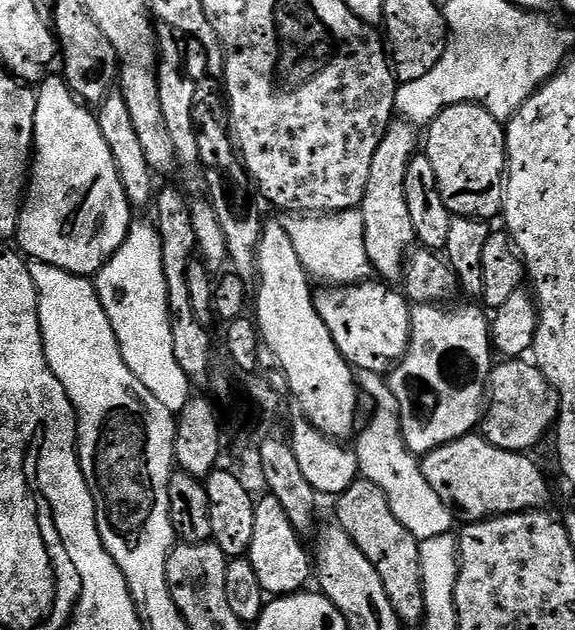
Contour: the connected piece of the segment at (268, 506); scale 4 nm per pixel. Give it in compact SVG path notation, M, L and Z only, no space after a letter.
M264 495L256 501L254 511L254 539L250 539L246 559L254 567L254 575L258 575L258 583L262 583L265 594L269 598L288 597L292 593L299 593L305 588L308 576L313 576L314 561L304 550L301 534L282 511L282 503L270 495Z

